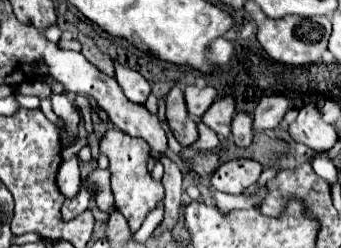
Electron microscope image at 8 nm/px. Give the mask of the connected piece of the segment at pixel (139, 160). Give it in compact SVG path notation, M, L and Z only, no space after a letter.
M111 128L101 138L101 152L109 156L109 170L111 170L111 190L115 194L115 210L125 214L131 232L137 232L145 216L157 206L159 198L165 196L161 180L153 180L147 170L149 158L149 144L141 138L133 138L117 128Z

